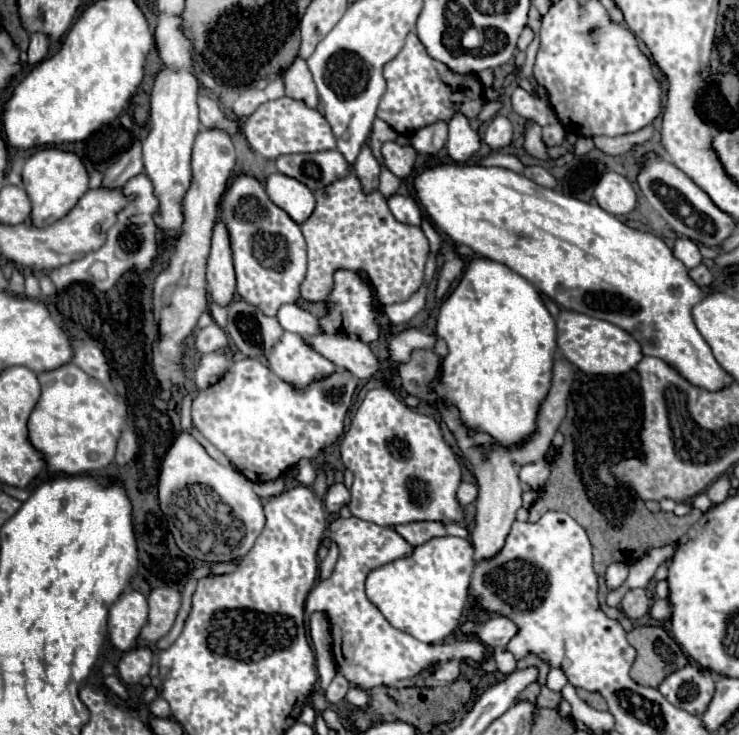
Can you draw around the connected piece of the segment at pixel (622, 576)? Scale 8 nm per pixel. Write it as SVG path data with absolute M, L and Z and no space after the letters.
M612 563L606 571L606 587L608 591L616 591L628 579L628 565L626 563Z

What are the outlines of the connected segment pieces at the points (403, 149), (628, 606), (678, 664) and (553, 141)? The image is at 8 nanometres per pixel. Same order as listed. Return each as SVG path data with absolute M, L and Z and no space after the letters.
M388 141L382 145L382 155L386 167L396 175L396 177L408 177L414 169L416 161L416 151L410 145L398 145L394 141Z
M630 589L624 597L622 597L622 613L630 619L640 619L642 615L648 613L652 599L646 595L644 589Z
M636 627L628 633L630 645L638 651L630 677L646 687L658 687L664 677L688 665L686 653L662 627Z
M560 123L546 125L542 129L542 139L546 141L546 145L558 145L558 143L562 143L564 135L566 135L566 131L564 131L564 127Z

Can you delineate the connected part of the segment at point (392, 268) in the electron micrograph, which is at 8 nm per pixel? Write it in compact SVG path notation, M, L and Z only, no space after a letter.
M350 173L330 187L316 191L316 209L302 223L302 235L308 247L308 273L300 285L300 295L306 301L326 299L334 267L350 267L364 273L382 305L406 301L424 279L424 267L430 253L430 243L422 229L398 223L386 205L380 191L364 195L358 177Z

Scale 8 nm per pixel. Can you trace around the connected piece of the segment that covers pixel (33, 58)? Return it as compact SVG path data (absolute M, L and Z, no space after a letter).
M32 33L30 35L30 47L28 47L28 63L34 65L34 63L40 63L48 51L52 47L52 41L48 39L46 33Z

